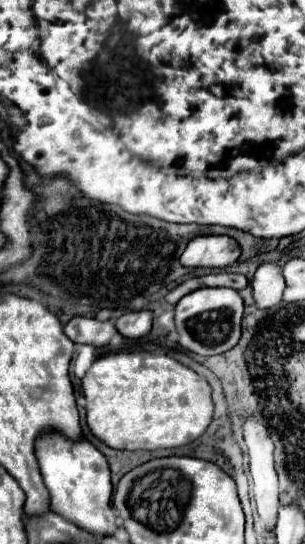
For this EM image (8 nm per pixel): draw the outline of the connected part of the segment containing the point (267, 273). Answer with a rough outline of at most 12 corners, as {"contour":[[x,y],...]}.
{"contour":[[261,265],[253,285],[259,309],[281,303],[285,281],[279,265]]}

